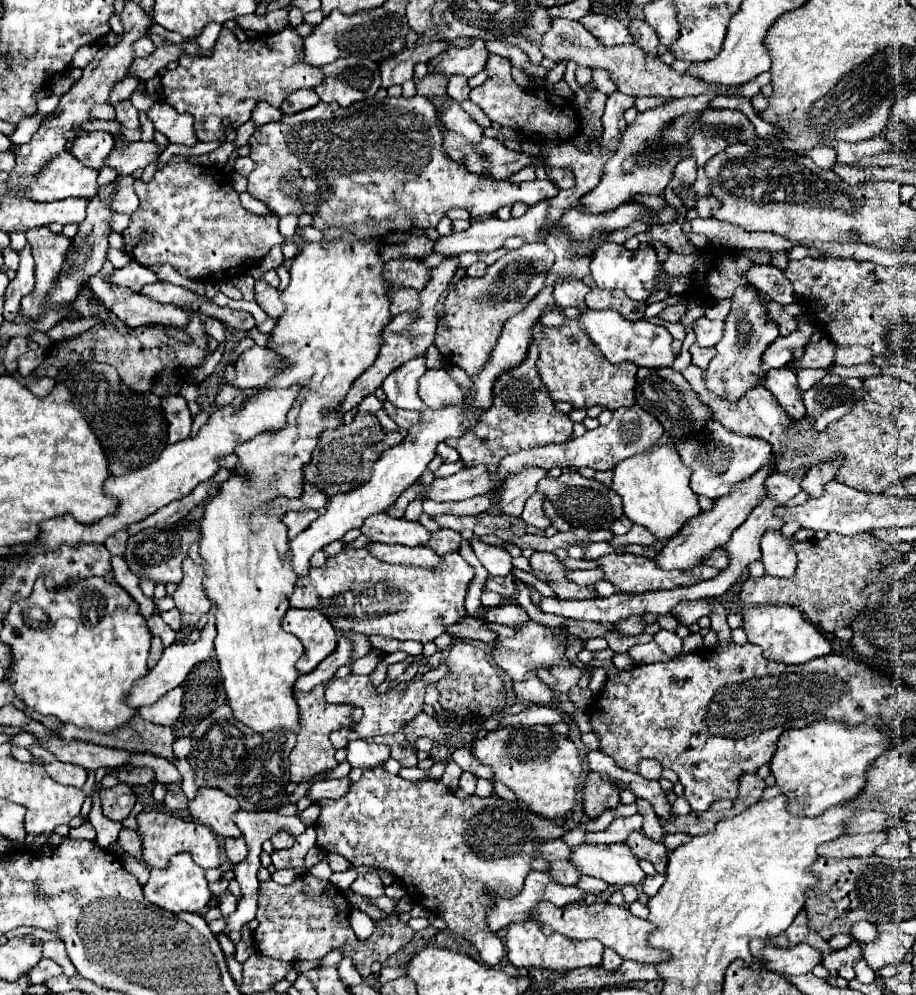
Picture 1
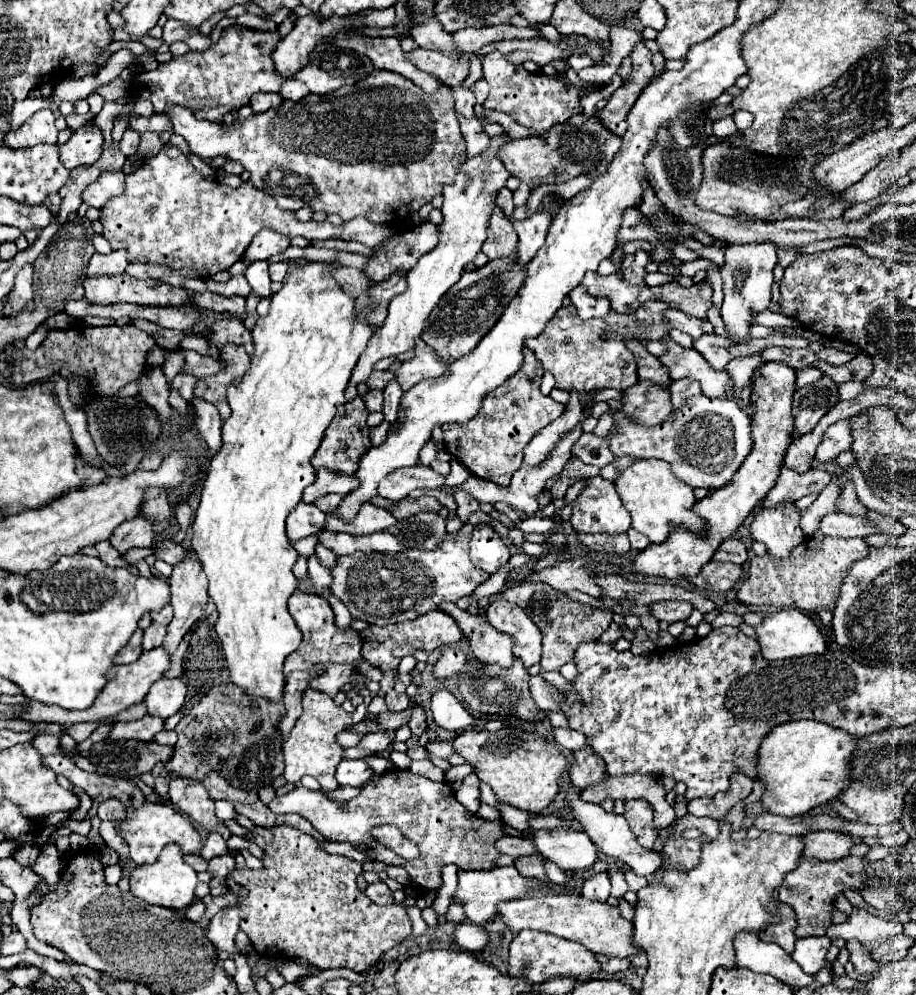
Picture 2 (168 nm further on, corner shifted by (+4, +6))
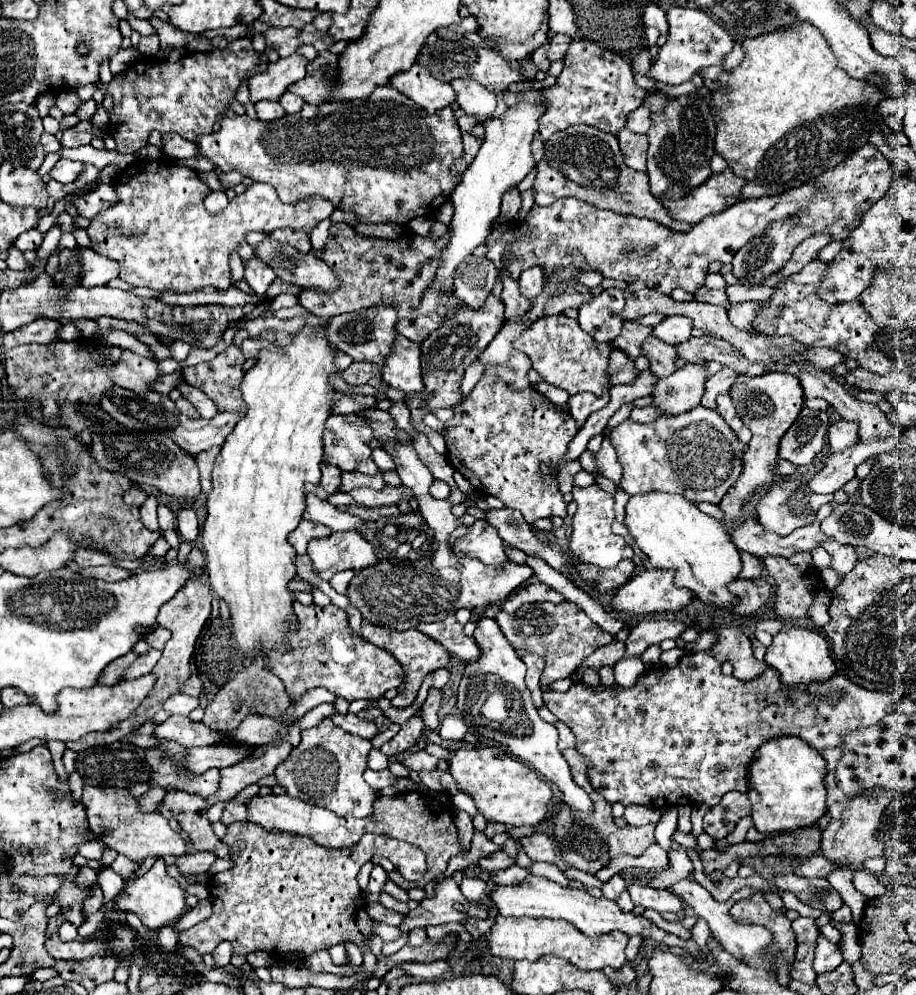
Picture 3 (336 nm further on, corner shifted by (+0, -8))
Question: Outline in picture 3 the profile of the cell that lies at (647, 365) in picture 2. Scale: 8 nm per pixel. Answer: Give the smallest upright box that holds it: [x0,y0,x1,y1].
[609,349,639,383]

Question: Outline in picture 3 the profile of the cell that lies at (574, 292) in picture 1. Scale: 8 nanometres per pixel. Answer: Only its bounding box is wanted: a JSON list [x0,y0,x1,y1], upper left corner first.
[579,289,625,343]

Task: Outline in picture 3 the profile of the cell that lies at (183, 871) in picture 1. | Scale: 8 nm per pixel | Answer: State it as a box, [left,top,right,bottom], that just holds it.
[115,859,187,931]

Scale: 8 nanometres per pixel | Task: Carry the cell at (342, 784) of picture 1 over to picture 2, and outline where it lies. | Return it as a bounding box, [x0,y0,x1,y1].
[335,761,373,787]

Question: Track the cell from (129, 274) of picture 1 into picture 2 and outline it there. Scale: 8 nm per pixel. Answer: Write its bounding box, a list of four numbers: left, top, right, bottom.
[87,249,129,277]

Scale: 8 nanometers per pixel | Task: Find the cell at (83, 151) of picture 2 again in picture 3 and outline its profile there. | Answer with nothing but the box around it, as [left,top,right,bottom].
[51,159,83,183]

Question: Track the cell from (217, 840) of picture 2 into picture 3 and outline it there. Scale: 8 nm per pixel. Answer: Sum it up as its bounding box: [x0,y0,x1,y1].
[177,851,215,877]

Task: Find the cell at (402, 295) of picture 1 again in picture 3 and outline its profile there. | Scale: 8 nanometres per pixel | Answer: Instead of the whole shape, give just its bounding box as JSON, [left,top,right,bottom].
[253,235,339,291]

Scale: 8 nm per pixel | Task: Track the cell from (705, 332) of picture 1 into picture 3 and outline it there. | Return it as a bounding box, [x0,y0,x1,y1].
[653,317,691,345]

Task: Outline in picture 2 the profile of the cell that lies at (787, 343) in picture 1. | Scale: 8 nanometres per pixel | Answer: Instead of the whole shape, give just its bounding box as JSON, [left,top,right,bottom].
[727,351,761,401]

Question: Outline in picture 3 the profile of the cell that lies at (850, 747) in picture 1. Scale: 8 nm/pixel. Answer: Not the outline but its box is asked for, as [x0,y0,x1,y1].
[747,735,827,833]

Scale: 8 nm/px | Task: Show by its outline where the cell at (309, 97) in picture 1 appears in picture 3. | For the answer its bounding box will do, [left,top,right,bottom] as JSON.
[279,91,303,113]

